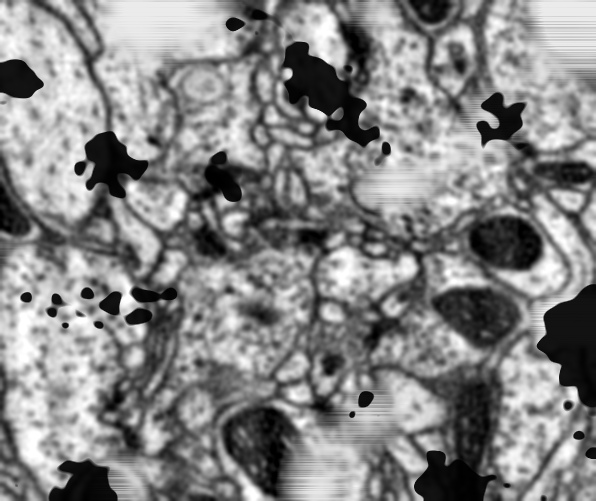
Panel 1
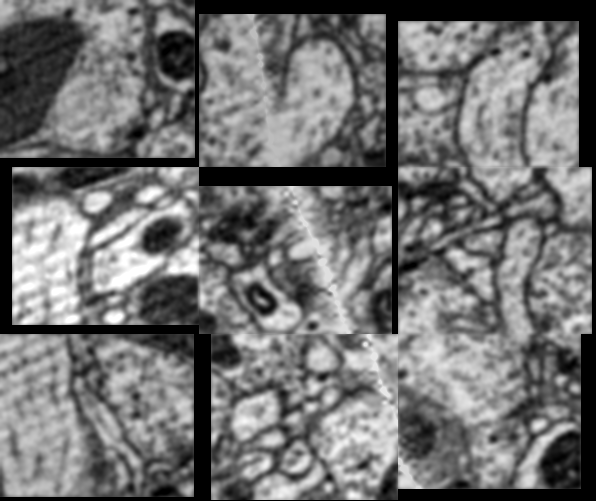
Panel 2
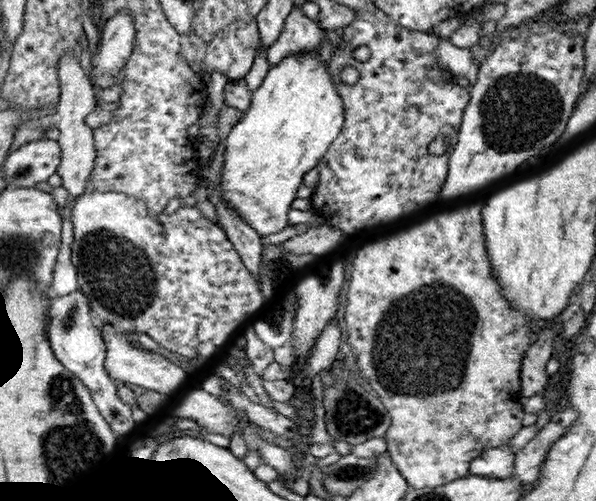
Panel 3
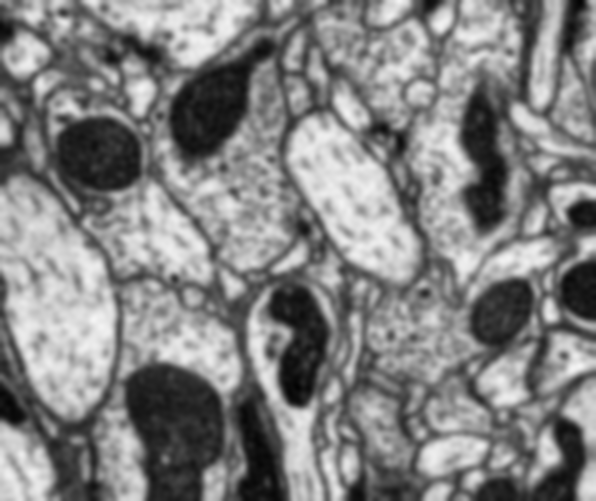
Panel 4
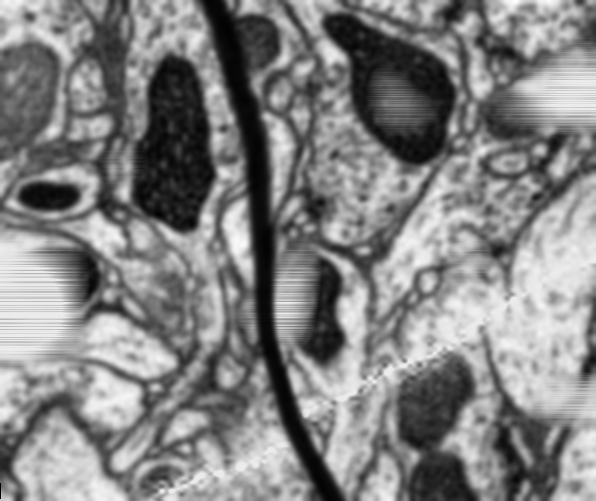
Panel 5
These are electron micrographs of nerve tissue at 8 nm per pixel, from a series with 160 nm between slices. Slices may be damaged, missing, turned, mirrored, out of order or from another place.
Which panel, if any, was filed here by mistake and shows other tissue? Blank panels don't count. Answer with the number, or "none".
none

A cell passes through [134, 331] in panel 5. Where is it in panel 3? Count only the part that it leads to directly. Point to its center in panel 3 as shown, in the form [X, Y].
[123, 362]

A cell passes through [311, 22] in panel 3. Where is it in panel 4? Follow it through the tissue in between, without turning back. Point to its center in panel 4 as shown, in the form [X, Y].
[301, 98]

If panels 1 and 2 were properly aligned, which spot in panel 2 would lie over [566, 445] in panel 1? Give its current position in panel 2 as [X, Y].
[113, 446]

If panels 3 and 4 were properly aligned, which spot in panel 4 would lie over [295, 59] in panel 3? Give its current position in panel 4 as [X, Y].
[316, 102]

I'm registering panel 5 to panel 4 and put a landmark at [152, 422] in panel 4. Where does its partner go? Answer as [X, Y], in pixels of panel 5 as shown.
[457, 401]

